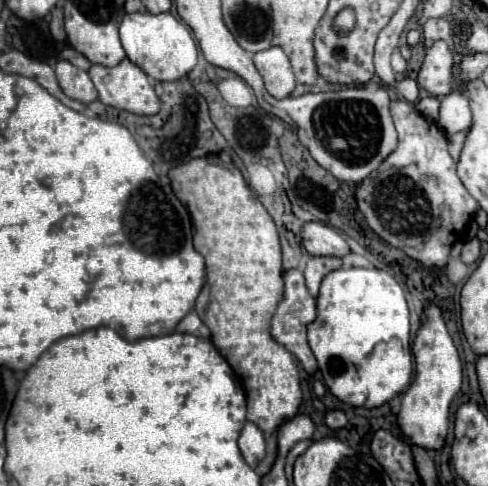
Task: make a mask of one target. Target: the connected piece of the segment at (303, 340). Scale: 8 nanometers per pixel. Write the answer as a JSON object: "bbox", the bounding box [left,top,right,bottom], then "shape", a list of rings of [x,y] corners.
{"bbox":[271,270,317,374],"shape":[[[287,270],[283,278],[285,278],[285,298],[277,306],[277,312],[273,316],[271,334],[279,344],[283,344],[291,354],[297,356],[297,360],[301,362],[301,366],[305,368],[307,374],[315,374],[317,372],[317,360],[315,360],[315,356],[309,348],[309,342],[307,342],[307,324],[311,324],[317,316],[315,298],[305,288],[305,278],[303,278],[301,270]]]}

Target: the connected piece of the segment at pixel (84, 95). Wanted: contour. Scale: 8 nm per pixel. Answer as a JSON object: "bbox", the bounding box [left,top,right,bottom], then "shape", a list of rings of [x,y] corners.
{"bbox":[55,60,97,104],"shape":[[[59,60],[55,66],[55,74],[57,74],[59,86],[65,96],[79,100],[83,104],[97,100],[97,90],[85,70],[79,70],[77,66],[73,66],[67,60]]]}

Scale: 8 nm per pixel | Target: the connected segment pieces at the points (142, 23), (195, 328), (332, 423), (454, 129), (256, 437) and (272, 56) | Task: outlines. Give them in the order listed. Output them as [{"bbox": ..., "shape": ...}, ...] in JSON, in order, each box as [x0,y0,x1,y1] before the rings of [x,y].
[{"bbox":[119,12,197,82],"shape":[[[169,12],[163,14],[125,14],[119,28],[121,44],[127,58],[139,66],[147,76],[159,82],[171,82],[187,76],[197,64],[197,44],[189,28],[173,18]]]},{"bbox":[177,310,209,338],"shape":[[[191,310],[177,326],[177,332],[187,332],[187,334],[193,334],[193,336],[199,336],[199,338],[209,338],[209,328],[201,322],[201,318],[197,316],[195,310]]]},{"bbox":[325,410,347,428],"shape":[[[331,410],[331,412],[327,412],[325,422],[327,422],[329,428],[343,428],[343,426],[347,424],[347,418],[345,418],[345,412],[341,412],[341,410]]]},{"bbox":[439,90,471,136],"shape":[[[457,90],[441,100],[439,110],[439,130],[443,130],[445,136],[453,136],[461,130],[467,130],[471,126],[471,108],[469,98],[463,90]]]},{"bbox":[239,422,265,468],"shape":[[[247,422],[241,430],[241,436],[239,436],[239,448],[243,452],[243,458],[245,462],[255,468],[263,456],[265,456],[265,438],[263,438],[263,432],[253,424],[253,422]]]},{"bbox":[255,48,297,98],"shape":[[[269,48],[257,52],[255,68],[263,76],[267,92],[275,98],[287,98],[297,86],[291,62],[281,48]]]}]

